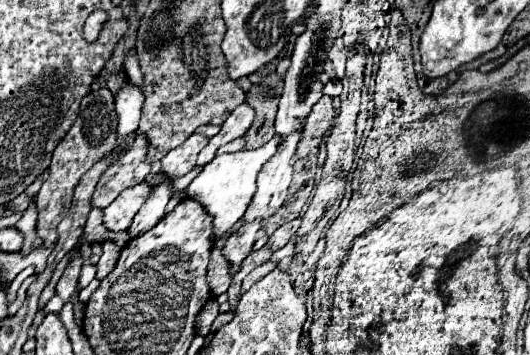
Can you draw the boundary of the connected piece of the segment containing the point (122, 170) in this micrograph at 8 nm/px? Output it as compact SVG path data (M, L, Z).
M140 135L134 147L124 153L118 163L110 165L106 173L100 177L96 191L92 195L92 207L104 209L108 207L126 187L136 187L150 173L150 165L146 165L148 155L148 137Z

